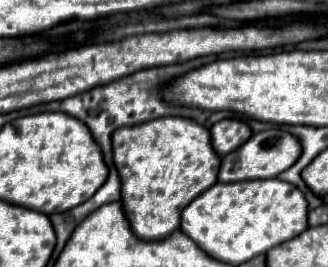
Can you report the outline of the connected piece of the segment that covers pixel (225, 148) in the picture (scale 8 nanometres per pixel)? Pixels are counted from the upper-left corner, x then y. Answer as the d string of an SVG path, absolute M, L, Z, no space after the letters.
M225 118L217 124L213 124L213 128L211 128L211 142L219 156L225 156L231 150L239 148L243 142L247 142L249 136L251 136L251 128L241 120Z

